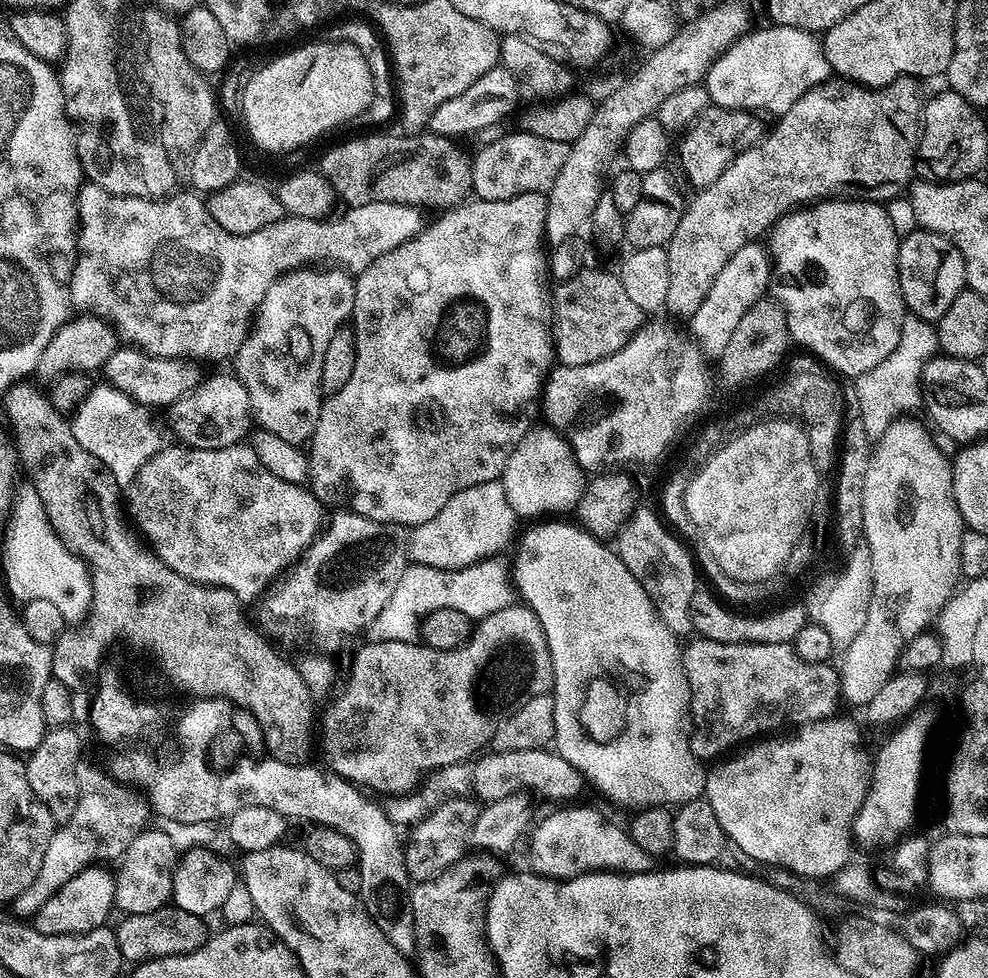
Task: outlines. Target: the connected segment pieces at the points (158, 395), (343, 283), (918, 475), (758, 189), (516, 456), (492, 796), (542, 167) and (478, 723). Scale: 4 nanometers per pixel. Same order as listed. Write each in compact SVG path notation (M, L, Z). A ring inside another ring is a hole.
M120 346L105 362L102 375L112 387L122 390L140 404L159 410L160 407L163 409L165 406L171 406L175 400L180 400L181 397L200 387L202 383L200 368L201 365L191 358L152 356L138 348Z
M344 270L285 272L272 283L270 290L266 290L266 298L262 298L254 323L249 327L248 337L234 353L235 379L246 386L255 423L261 424L264 432L299 446L311 440L322 403L322 357L326 354L326 346L330 346L330 338L349 321L355 297L356 285L353 277Z
M912 418L896 420L885 430L883 436L875 441L872 457L866 470L866 482L862 490L863 539L866 541L870 558L873 562L873 596L869 604L869 612L866 614L865 626L862 627L860 633L855 634L854 638L846 644L846 647L843 649L845 650L844 661L838 664L841 693L847 699L849 697L852 703L860 704L860 706L866 706L870 702L870 698L874 698L874 694L878 694L878 690L882 690L882 686L886 686L886 682L897 671L898 665L896 663L899 662L900 655L906 652L912 641L918 639L924 632L929 631L930 625L935 621L944 603L957 591L958 583L956 584L956 579L961 579L962 576L960 559L958 558L958 546L960 545L962 534L966 531L966 525L964 519L960 517L960 511L952 493L952 466L949 457L947 455L944 457L943 450L932 441L933 433L931 431L928 433L918 421L908 419Z
M901 76L894 83L887 84L884 88L866 88L863 84L853 84L846 80L841 80L839 78L833 79L831 82L827 82L825 84L819 84L816 88L812 88L806 94L802 94L802 98L798 98L798 102L794 102L794 106L790 106L790 110L786 110L785 112L779 113L776 125L773 126L772 129L767 129L766 135L758 141L756 144L750 145L748 148L743 149L740 153L734 157L730 163L726 166L726 170L722 170L722 174L718 174L718 178L716 181L711 184L708 188L701 188L699 191L695 193L696 197L693 200L689 199L687 201L684 213L682 214L682 218L678 222L678 230L674 230L674 234L667 242L668 249L668 265L670 266L670 286L666 290L666 302L664 303L664 308L667 311L672 311L676 316L684 316L684 318L691 318L691 316L698 310L698 306L702 306L702 298L706 298L706 294L710 294L710 286L714 286L714 278L718 278L719 271L722 270L722 266L726 266L726 262L730 262L730 258L734 258L734 254L738 254L738 250L742 250L742 246L746 246L747 244L751 244L753 242L759 241L761 237L765 235L771 229L772 225L776 223L777 220L781 220L783 216L790 211L793 211L801 206L807 206L813 202L819 202L822 200L826 200L829 198L836 198L841 195L840 188L848 188L851 184L856 184L852 188L851 195L856 198L863 198L865 200L871 200L873 202L889 202L888 200L892 200L896 195L899 194L900 191L907 189L909 185L913 183L914 175L912 176L912 171L915 170L916 164L918 168L918 145L920 143L920 113L922 111L922 95L920 96L920 92L916 89L917 81L910 76Z
M551 426L529 427L512 445L504 458L504 470L498 479L506 492L506 502L516 511L517 517L539 517L540 512L554 514L558 508L573 505L582 488L582 469L568 441Z
M544 748L514 750L513 752L492 750L484 755L481 755L472 764L473 784L471 789L484 802L501 800L521 790L527 790L532 794L537 792L540 796L549 796L552 800L560 800L556 802L572 802L575 801L572 799L583 788L586 788L584 775L570 762L566 762L566 758L562 758L560 753L555 750L545 750Z
M523 130L497 135L495 140L481 143L476 156L471 157L472 162L472 192L477 200L509 200L518 194L530 194L531 192L547 193L554 186L554 178L562 170L566 163L566 154L569 145L562 142L553 142L550 138L542 138L538 134L530 134Z
M511 602L505 608L499 608L489 614L489 616L477 619L472 633L468 635L468 641L458 645L457 648L451 648L445 652L440 652L437 648L430 648L423 642L408 643L406 641L369 640L362 644L361 648L352 656L352 665L348 668L348 681L345 682L344 689L340 692L340 697L333 702L332 708L325 710L324 717L321 720L319 717L318 748L324 751L325 762L323 761L323 763L331 775L341 776L343 780L348 780L351 784L357 785L369 793L388 792L387 795L389 797L407 797L409 794L415 793L417 791L416 783L427 772L436 772L439 768L440 771L447 770L451 764L462 764L471 761L477 753L487 749L489 747L487 744L490 744L498 727L498 721L505 715L504 708L509 707L508 709L511 709L521 698L543 696L551 693L552 690L554 670L552 669L552 659L550 658L550 646L546 642L546 634L542 630L542 622L538 622L538 618L533 614L531 608L520 602Z

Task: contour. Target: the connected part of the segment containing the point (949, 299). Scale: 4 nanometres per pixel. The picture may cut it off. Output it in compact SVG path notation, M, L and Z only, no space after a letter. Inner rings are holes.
M917 227L916 232L900 241L898 278L905 309L920 320L935 322L954 306L954 298L965 291L964 259L958 249L942 234Z

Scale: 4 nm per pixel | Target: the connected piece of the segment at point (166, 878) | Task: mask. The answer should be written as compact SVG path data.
M152 826L140 832L118 861L120 872L116 908L122 910L124 916L133 916L154 914L154 910L169 907L172 899L172 872L176 868L177 859L176 844L162 829Z

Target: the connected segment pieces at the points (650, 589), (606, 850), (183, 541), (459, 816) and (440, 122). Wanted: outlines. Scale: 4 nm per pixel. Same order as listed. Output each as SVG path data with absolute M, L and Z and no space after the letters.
M643 506L637 507L616 533L614 551L626 566L626 570L630 570L634 578L638 578L642 590L646 590L650 602L656 608L657 616L664 621L664 625L675 632L677 637L687 637L687 632L691 633L694 628L690 614L690 598L698 587L691 554L668 533L667 526L650 509Z
M560 806L557 812L535 821L531 829L532 841L528 844L527 867L537 876L567 879L584 872L650 872L657 867L657 857L650 855L628 833L627 827L611 824L596 808Z
M252 446L175 447L161 448L127 485L126 512L130 520L132 515L131 523L146 536L157 558L182 578L230 590L241 602L256 595L257 599L316 539L324 516L320 501L307 487L291 484L266 470Z
M472 798L447 799L416 823L410 832L412 837L409 840L407 837L403 845L404 865L413 881L429 880L442 874L442 870L454 866L454 862L458 862L469 851L470 830L478 818L481 805Z
M497 66L486 70L486 74L478 78L478 82L473 82L467 90L462 90L462 94L450 98L450 102L442 102L442 106L438 106L434 114L430 114L427 131L434 136L449 138L468 136L471 132L483 134L487 128L500 126L500 123L515 110L516 103L520 100L520 92L522 93L520 81L508 68Z

